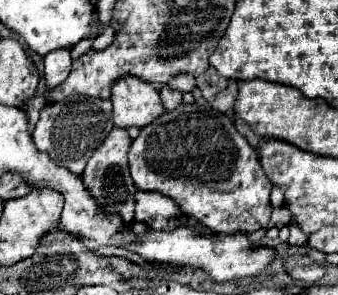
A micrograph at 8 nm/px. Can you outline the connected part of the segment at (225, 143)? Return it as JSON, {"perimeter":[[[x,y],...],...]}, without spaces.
{"perimeter":[[[181,104],[173,112],[165,112],[153,124],[141,128],[139,136],[129,148],[129,172],[137,190],[159,192],[173,198],[181,210],[197,220],[199,224],[211,228],[219,234],[251,234],[259,228],[265,228],[271,218],[271,182],[267,180],[257,152],[249,142],[237,132],[233,120],[207,104]]]}

